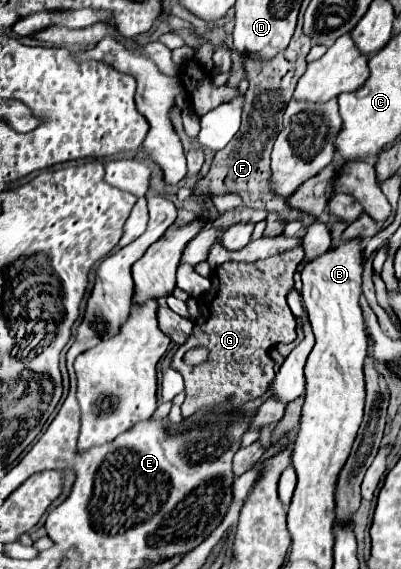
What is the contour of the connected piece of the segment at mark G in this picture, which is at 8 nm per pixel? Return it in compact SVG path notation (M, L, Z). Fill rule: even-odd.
M294 247L264 261L224 263L212 271L212 287L196 299L200 317L194 321L194 331L172 359L172 367L182 373L186 383L182 417L190 417L202 407L212 407L228 399L238 407L268 391L274 377L274 361L268 355L270 347L296 339L296 319L286 297L294 287L294 271L302 259L304 249ZM194 347L208 349L208 359L190 367L184 363L184 353Z

